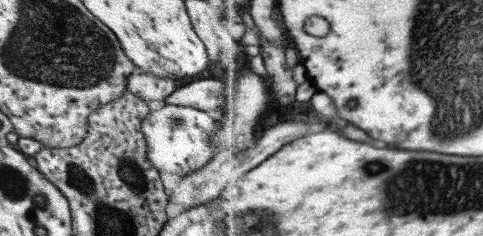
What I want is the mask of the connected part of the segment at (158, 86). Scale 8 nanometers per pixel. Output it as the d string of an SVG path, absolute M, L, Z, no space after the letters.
M132 72L126 84L126 91L132 92L142 101L163 101L177 88L176 82L170 78L159 78L146 72Z

